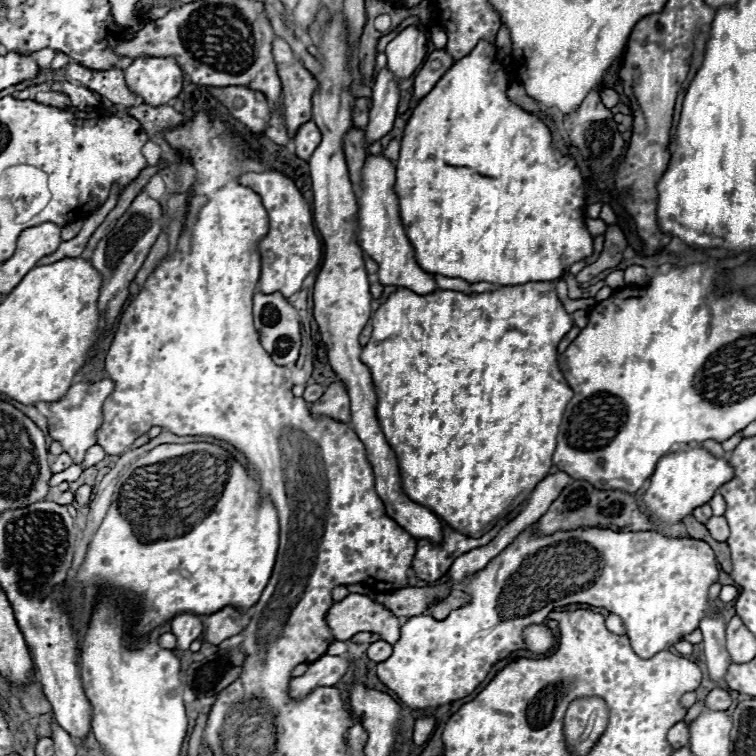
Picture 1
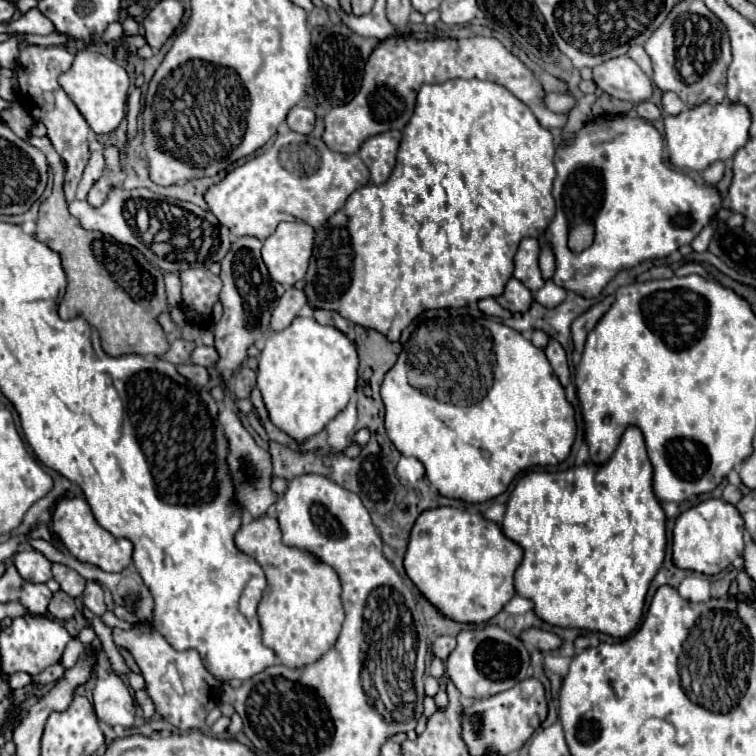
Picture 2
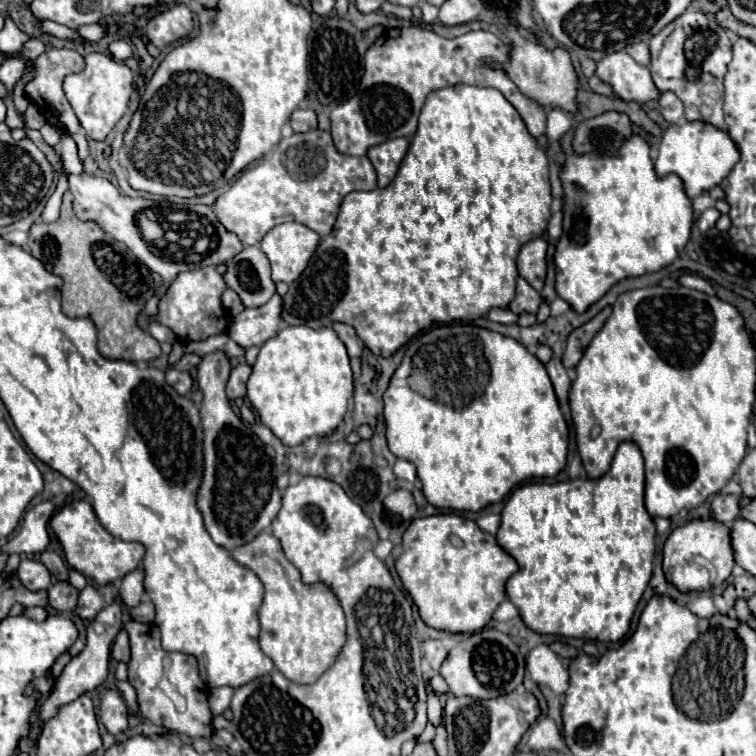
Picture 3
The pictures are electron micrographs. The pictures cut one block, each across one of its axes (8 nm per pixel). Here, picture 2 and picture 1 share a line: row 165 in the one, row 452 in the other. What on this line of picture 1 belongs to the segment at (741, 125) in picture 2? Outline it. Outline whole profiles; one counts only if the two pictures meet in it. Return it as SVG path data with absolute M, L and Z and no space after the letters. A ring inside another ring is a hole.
M688 446L686 450L676 450L658 460L650 488L644 494L644 510L652 516L654 522L680 522L684 516L692 514L694 508L706 504L722 484L732 480L732 476L734 468L728 464L728 460L710 454L702 446Z

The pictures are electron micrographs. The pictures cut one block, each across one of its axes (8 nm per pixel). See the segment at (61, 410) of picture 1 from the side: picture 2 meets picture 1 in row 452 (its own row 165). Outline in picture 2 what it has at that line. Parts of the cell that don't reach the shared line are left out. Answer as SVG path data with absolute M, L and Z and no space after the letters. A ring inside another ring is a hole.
M26 46L20 50L18 58L18 76L20 76L20 102L26 106L26 110L32 112L36 122L44 122L48 128L48 138L52 140L56 152L62 160L66 160L66 176L64 176L64 192L66 200L72 202L76 196L76 186L82 178L84 166L90 158L88 150L88 132L90 126L84 120L84 116L78 112L74 102L68 98L68 94L58 84L58 76L66 72L74 62L74 54L66 50L66 46Z

